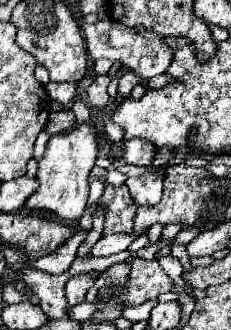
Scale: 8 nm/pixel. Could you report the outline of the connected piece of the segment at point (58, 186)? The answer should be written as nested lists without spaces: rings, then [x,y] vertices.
[[[76,121],[70,133],[58,133],[52,135],[44,157],[38,161],[38,175],[40,187],[36,193],[26,201],[28,209],[48,209],[54,211],[58,217],[66,219],[68,223],[76,223],[84,209],[88,199],[88,175],[96,163],[96,125],[94,121]]]

